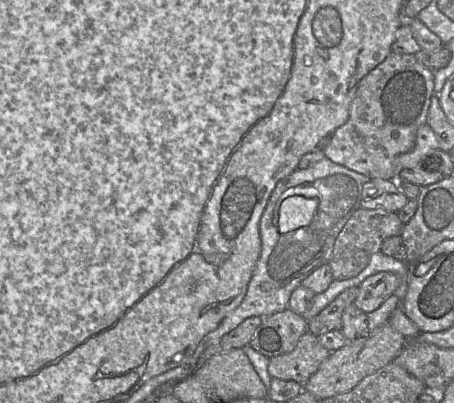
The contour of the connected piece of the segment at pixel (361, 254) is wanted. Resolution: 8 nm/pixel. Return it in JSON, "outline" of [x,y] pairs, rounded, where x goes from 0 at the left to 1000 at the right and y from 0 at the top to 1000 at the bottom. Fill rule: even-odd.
{"outline":[[[791,516],[767,543],[742,586],[722,650],[736,695],[784,687],[813,653],[822,630],[839,618],[841,600],[861,586],[879,586],[890,556],[872,526],[846,519]]]}

